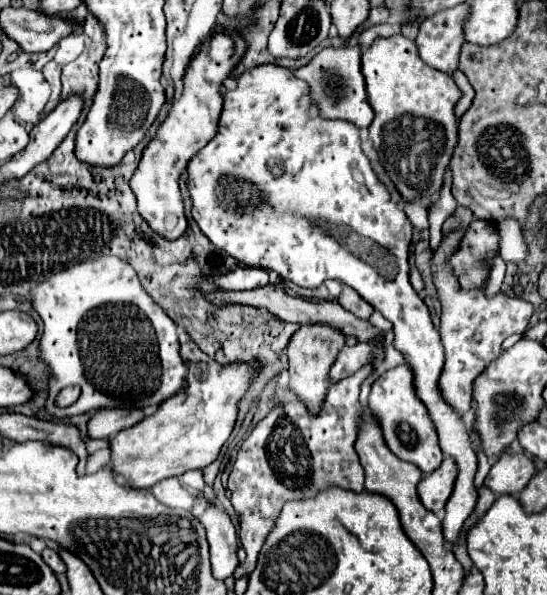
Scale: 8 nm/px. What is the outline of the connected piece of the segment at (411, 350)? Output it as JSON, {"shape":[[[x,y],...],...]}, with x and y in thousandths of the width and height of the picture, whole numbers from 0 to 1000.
{"shape":[[[499,108],[470,111],[466,118],[441,124],[433,148],[415,151],[408,168],[408,188],[393,232],[342,276],[342,316],[353,336],[353,366],[360,380],[400,420],[415,424],[441,444],[473,447],[484,454],[495,450],[514,467],[525,467],[554,484],[580,484],[601,467],[620,471],[653,487],[660,501],[667,501],[686,521],[718,541],[718,582],[737,595],[740,612],[755,625],[759,662],[784,689],[810,763],[821,763],[835,776],[839,800],[806,877],[814,911],[835,914],[843,887],[872,847],[872,824],[865,817],[872,766],[846,703],[803,659],[810,582],[803,558],[788,545],[781,514],[748,477],[744,434],[755,387],[740,356],[682,292],[660,252],[656,218],[642,212],[642,205],[587,198],[580,178],[569,171],[563,141],[547,138],[532,118]]]}

